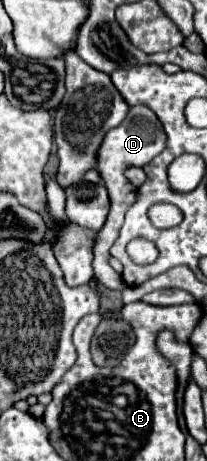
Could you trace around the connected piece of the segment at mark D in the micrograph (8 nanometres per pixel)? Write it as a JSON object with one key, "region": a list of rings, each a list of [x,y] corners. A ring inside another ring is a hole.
{"region":[[[132,106],[126,120],[106,134],[106,138],[104,138],[104,142],[102,142],[100,150],[98,150],[98,166],[96,166],[96,170],[104,178],[104,186],[110,192],[109,197],[112,200],[112,208],[109,210],[106,224],[102,226],[100,234],[98,234],[98,242],[94,246],[94,280],[98,284],[106,286],[106,288],[126,288],[120,274],[116,274],[114,268],[108,264],[110,246],[116,242],[120,226],[124,222],[124,214],[132,206],[132,202],[136,198],[136,188],[128,182],[124,172],[130,166],[146,166],[164,148],[166,148],[166,132],[164,132],[162,122],[158,120],[158,116],[146,106]]]}

